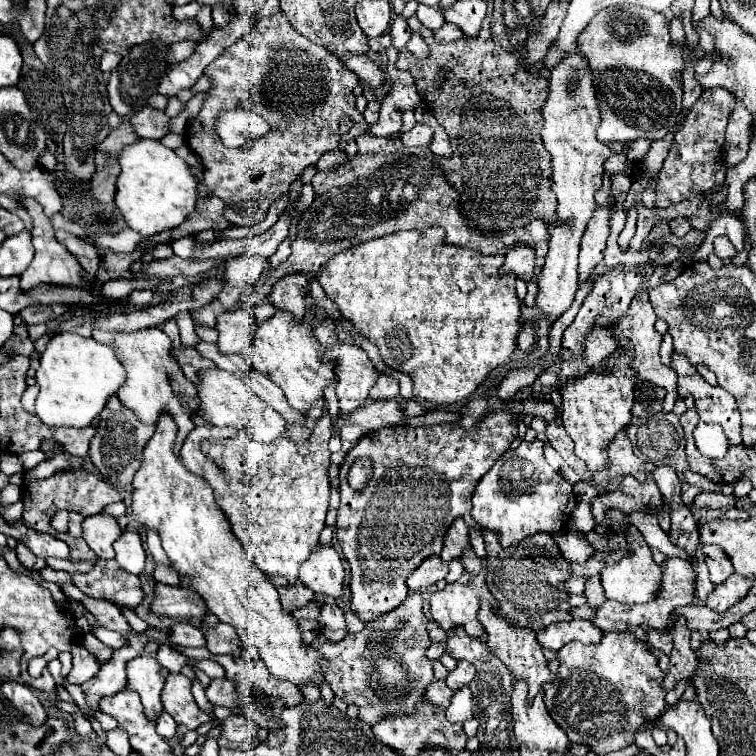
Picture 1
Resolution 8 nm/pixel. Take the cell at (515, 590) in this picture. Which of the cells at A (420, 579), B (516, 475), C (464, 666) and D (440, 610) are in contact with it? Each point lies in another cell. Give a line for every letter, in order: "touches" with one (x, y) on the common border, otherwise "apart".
A: apart
B: touches (513, 543)
C: apart
D: touches (489, 588)

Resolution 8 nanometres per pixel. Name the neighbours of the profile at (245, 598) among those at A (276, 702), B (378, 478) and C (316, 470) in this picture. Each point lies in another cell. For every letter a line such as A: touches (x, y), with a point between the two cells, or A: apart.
A: touches (277, 676)
B: apart
C: touches (236, 535)

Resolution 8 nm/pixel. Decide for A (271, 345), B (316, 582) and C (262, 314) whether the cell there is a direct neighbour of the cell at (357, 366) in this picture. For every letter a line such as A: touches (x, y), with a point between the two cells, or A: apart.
A: touches (329, 362)
B: apart
C: apart

